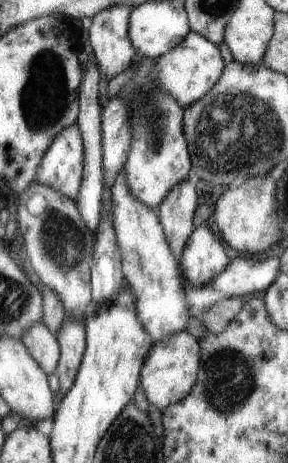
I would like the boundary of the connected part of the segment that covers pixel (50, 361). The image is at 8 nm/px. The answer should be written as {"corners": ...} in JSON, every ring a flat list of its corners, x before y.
{"corners":[[34,322,23,330,20,341,25,345,33,360,45,371,51,373,59,358,56,335,41,322]]}

